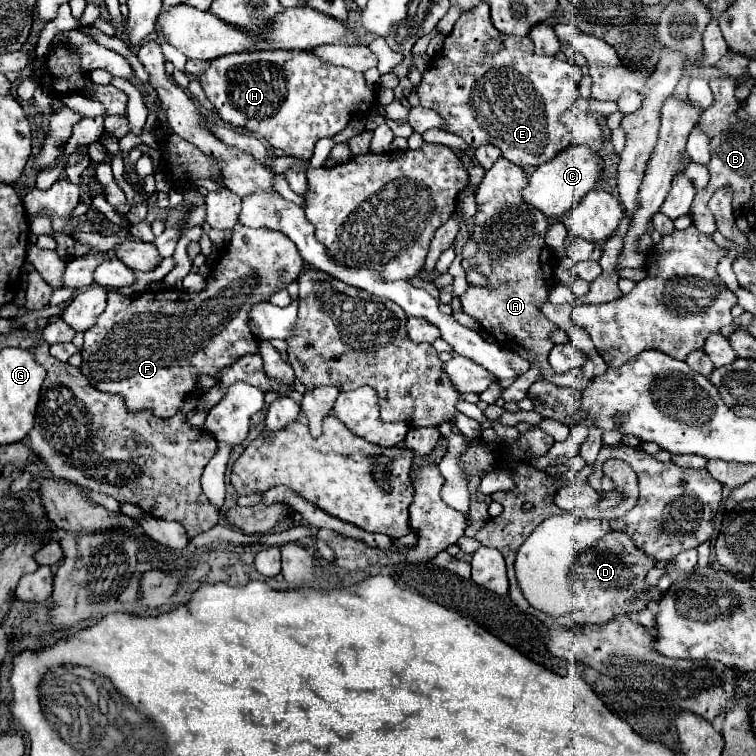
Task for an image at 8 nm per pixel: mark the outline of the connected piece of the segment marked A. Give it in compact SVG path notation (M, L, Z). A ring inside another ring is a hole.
M502 157L486 171L476 191L478 213L474 215L474 239L478 243L478 255L474 261L462 261L462 267L476 269L486 275L492 289L470 285L470 289L460 297L462 311L478 319L482 329L496 337L498 345L524 355L524 359L530 359L530 371L502 391L501 397L506 402L515 403L527 396L532 381L538 379L538 375L546 375L546 379L554 381L556 385L578 391L584 391L592 381L580 368L562 375L550 375L546 357L554 343L548 335L558 327L538 311L538 305L548 299L548 291L554 285L556 259L550 257L552 251L544 243L544 235L550 223L546 223L546 219L538 215L538 211L528 209L524 199L520 197L520 191L522 187L526 187L526 183L528 177L524 169L518 169L514 163Z

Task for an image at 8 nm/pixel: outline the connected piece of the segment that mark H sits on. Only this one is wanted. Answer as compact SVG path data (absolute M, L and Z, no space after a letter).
M254 51L224 55L214 59L212 65L200 73L200 83L206 97L226 123L246 129L256 137L264 137L274 149L282 149L286 155L298 159L310 159L318 139L338 135L346 129L352 117L366 115L378 107L378 85L370 85L362 73L352 69L322 63L312 51Z

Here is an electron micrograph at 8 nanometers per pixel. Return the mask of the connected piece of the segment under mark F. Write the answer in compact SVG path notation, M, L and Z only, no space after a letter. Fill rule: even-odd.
M238 223L232 229L232 239L222 249L222 257L220 261L216 261L202 291L190 293L160 289L146 291L140 297L130 299L120 295L118 289L112 289L104 313L96 319L96 325L84 333L84 361L80 369L94 387L106 393L122 395L130 411L152 411L158 417L170 417L180 409L184 397L194 391L198 377L216 377L218 371L234 365L240 357L258 353L258 339L248 327L252 307L260 301L268 301L276 291L296 281L302 269L304 261L298 255L294 243L286 239L286 235L270 231L266 227L252 229Z

